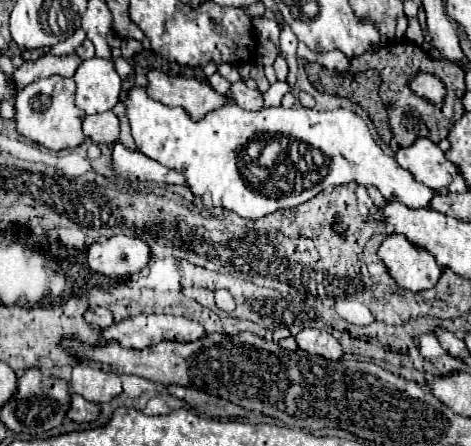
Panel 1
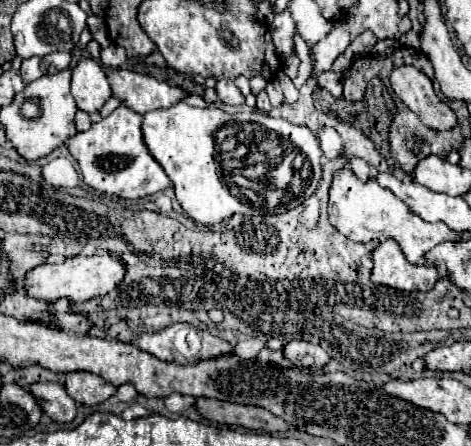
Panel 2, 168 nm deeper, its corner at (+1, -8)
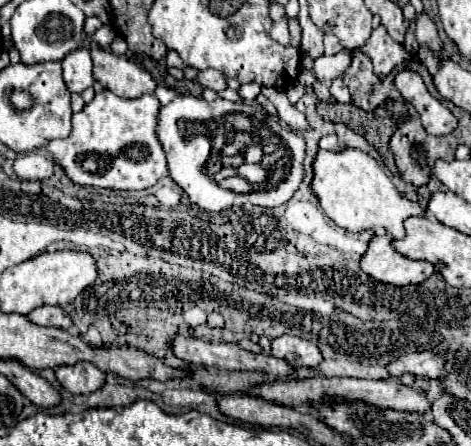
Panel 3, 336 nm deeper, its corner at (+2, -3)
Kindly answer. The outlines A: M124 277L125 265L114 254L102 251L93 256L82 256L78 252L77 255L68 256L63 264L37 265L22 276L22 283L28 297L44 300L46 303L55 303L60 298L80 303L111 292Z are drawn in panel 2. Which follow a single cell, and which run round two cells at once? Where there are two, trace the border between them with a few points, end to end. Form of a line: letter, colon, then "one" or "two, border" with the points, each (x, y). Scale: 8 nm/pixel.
A: one

